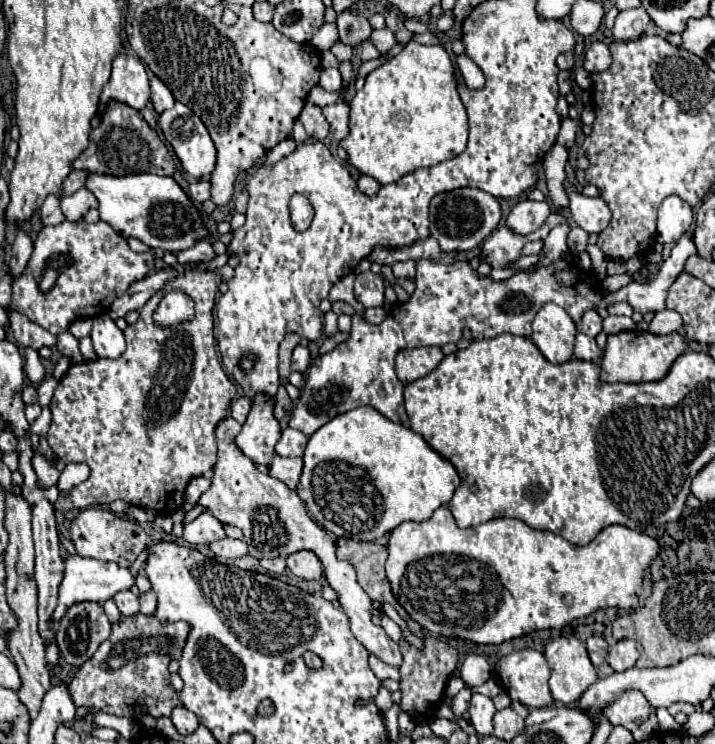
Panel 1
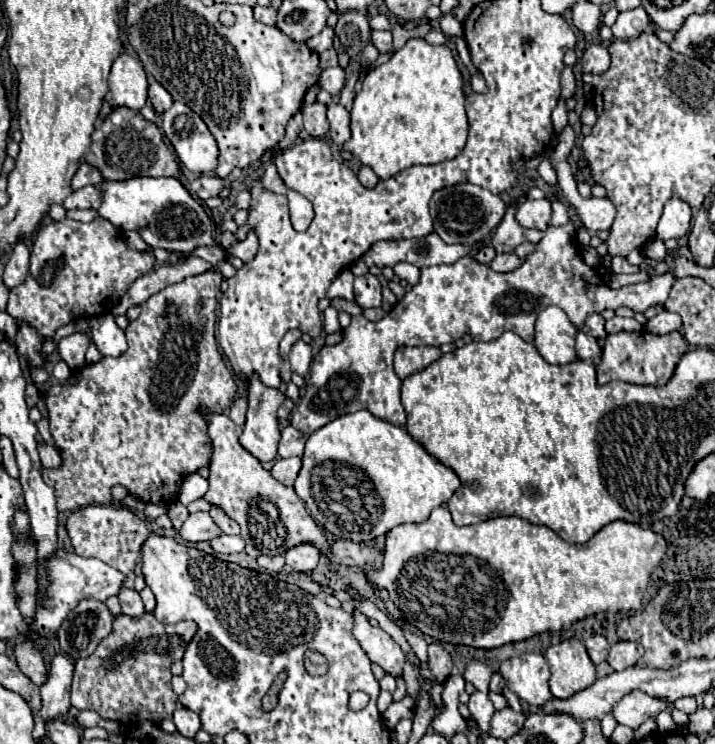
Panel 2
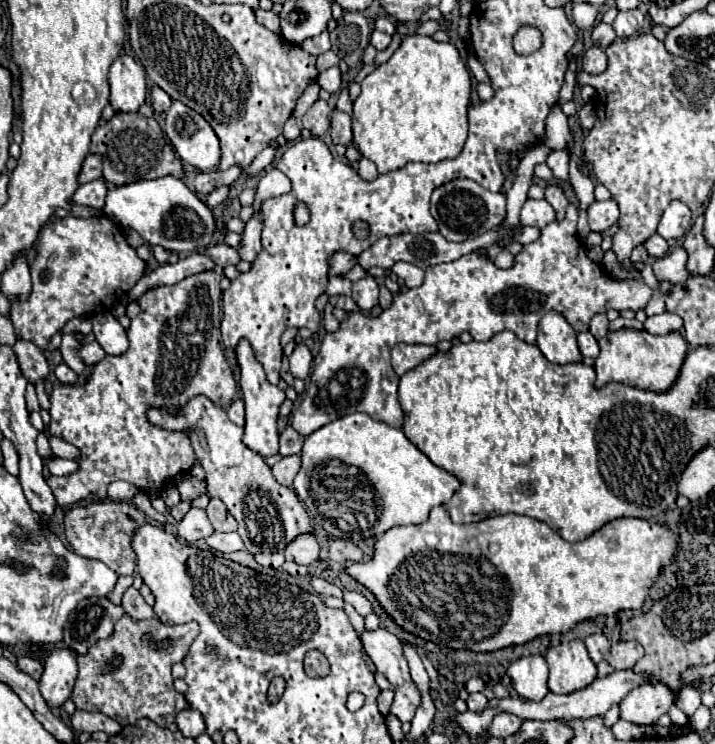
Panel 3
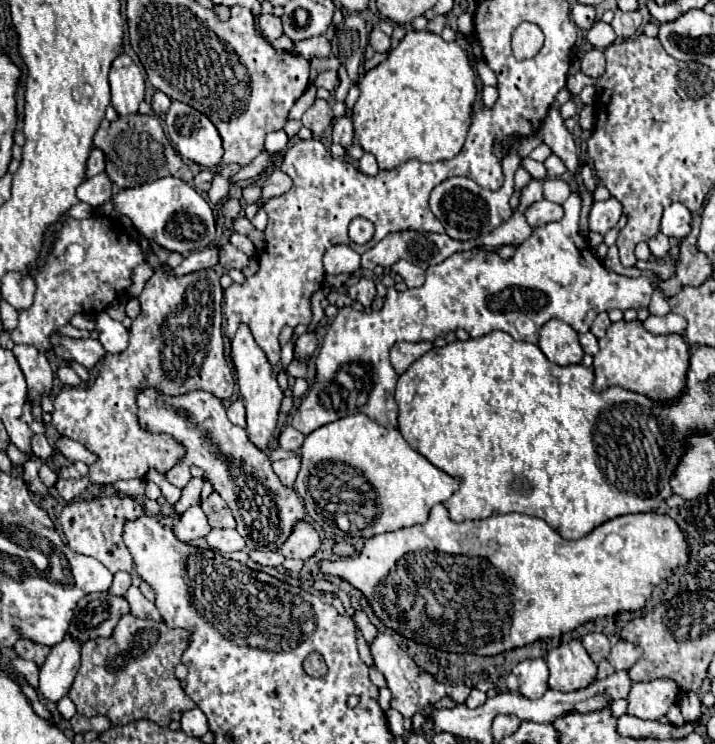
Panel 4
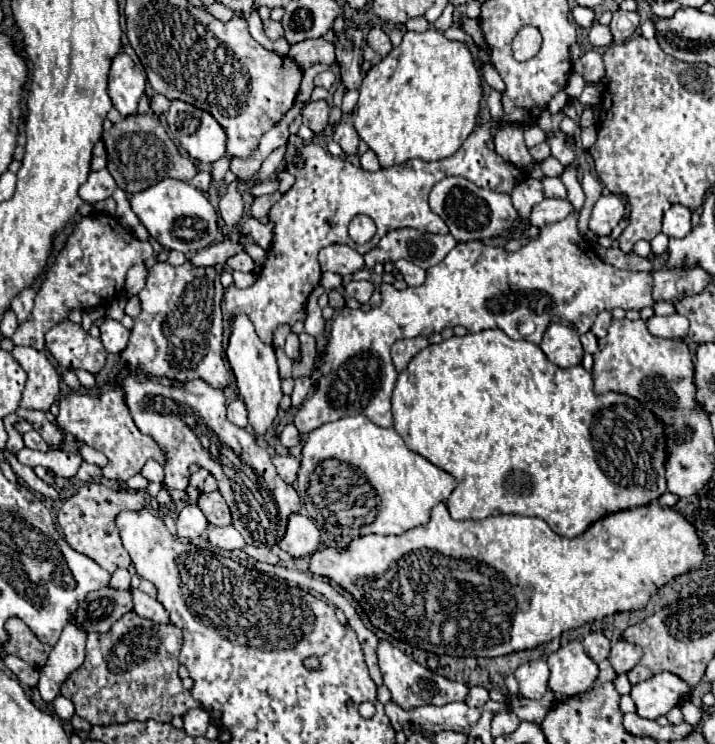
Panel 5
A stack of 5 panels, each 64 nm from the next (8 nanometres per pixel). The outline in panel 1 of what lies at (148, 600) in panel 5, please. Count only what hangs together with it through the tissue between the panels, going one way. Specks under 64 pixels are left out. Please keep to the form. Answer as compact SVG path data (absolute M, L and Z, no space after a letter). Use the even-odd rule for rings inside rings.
M122 590L122 592L118 592L118 594L114 596L114 600L116 600L116 604L118 604L118 608L120 608L120 612L122 612L124 616L134 616L134 614L140 612L138 596L136 596L132 590Z

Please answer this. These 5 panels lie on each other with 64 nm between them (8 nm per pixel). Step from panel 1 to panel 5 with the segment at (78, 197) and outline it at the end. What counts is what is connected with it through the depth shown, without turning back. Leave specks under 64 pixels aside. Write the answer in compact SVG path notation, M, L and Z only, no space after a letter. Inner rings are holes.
M102 168L98 172L90 172L86 184L80 188L80 198L88 204L96 204L100 200L110 198L114 190L116 190L114 178L106 168Z

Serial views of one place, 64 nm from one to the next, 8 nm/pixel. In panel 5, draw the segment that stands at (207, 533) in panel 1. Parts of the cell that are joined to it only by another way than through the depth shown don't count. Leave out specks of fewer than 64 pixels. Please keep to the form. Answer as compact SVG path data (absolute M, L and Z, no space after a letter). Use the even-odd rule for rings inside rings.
M186 504L178 518L176 518L176 526L178 526L178 536L180 538L198 538L206 532L206 516L202 514L202 510L198 506Z

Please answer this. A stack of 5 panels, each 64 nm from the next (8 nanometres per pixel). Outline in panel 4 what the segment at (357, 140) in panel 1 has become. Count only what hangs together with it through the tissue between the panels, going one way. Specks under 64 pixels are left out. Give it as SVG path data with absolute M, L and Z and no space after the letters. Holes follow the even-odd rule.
M410 30L402 42L390 50L388 58L368 70L358 82L360 98L352 108L356 138L362 148L376 156L380 170L392 170L412 158L420 162L438 162L454 158L466 140L472 122L472 104L476 100L476 72L466 50L458 42L446 42L442 36L422 30Z

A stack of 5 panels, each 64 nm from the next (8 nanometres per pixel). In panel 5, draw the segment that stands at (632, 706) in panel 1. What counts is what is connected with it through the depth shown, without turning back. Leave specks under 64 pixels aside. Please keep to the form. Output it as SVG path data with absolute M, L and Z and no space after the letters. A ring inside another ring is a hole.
M660 672L650 680L632 686L630 692L638 708L636 712L648 720L656 720L658 716L668 714L690 694L692 690L688 688L688 684L684 684L684 680L680 680L672 672Z

